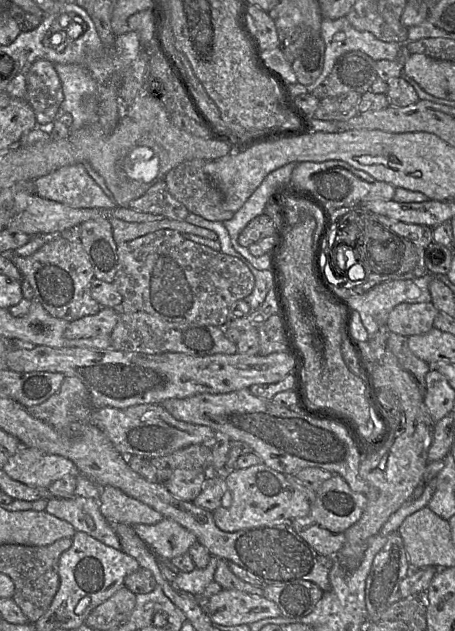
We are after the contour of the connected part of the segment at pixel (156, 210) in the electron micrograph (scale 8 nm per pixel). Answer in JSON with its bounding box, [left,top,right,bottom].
[128,180,190,221]

